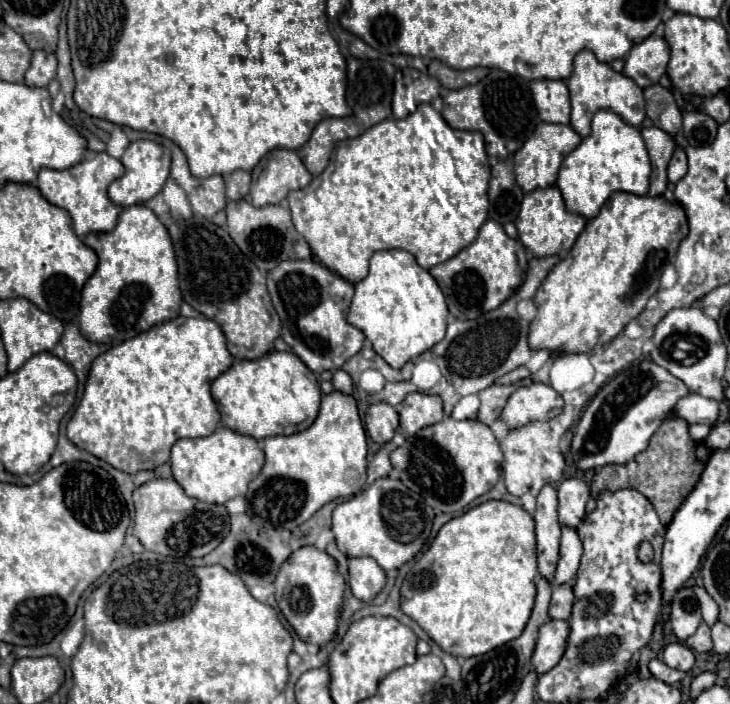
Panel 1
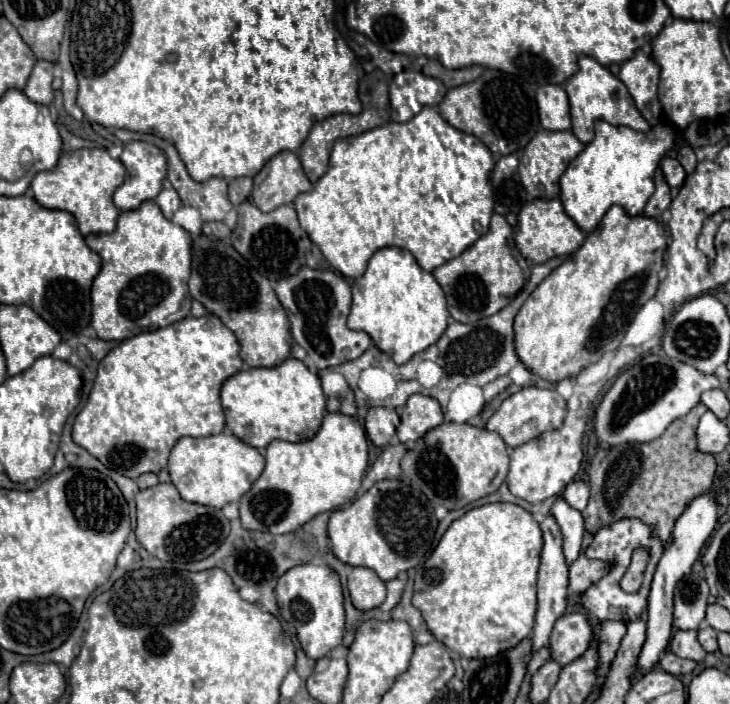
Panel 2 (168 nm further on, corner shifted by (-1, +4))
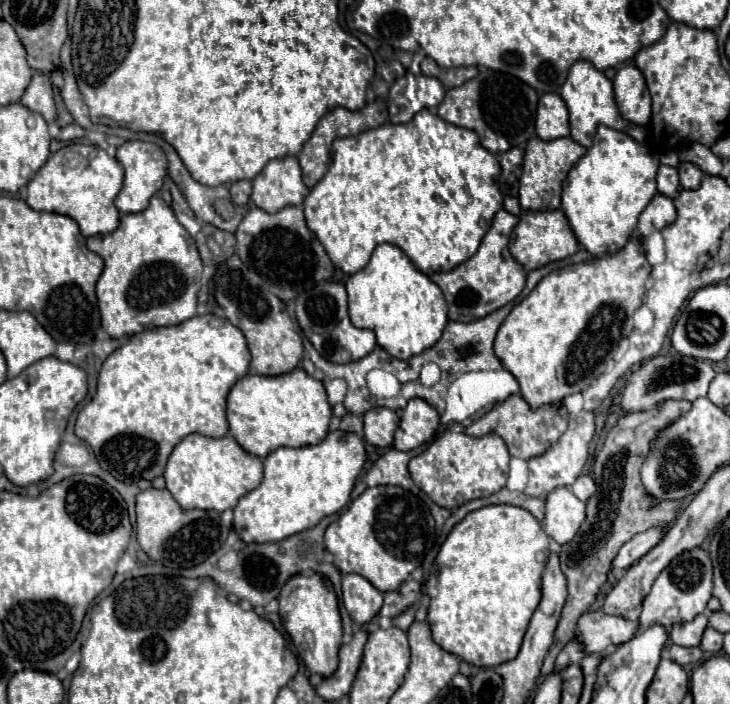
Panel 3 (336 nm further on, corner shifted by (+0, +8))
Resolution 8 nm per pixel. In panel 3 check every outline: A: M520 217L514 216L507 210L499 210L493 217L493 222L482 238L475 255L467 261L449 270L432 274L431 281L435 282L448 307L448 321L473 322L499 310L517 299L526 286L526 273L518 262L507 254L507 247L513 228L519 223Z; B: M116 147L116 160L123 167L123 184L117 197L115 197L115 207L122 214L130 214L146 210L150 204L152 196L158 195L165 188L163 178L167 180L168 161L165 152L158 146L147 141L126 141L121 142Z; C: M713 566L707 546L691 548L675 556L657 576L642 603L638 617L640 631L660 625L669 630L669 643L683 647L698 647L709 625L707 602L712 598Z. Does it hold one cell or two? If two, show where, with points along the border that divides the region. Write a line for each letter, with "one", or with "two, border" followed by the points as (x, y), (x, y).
A: one
B: one
C: two, border (706, 613), (698, 613), (691, 619), (675, 623), (668, 629)

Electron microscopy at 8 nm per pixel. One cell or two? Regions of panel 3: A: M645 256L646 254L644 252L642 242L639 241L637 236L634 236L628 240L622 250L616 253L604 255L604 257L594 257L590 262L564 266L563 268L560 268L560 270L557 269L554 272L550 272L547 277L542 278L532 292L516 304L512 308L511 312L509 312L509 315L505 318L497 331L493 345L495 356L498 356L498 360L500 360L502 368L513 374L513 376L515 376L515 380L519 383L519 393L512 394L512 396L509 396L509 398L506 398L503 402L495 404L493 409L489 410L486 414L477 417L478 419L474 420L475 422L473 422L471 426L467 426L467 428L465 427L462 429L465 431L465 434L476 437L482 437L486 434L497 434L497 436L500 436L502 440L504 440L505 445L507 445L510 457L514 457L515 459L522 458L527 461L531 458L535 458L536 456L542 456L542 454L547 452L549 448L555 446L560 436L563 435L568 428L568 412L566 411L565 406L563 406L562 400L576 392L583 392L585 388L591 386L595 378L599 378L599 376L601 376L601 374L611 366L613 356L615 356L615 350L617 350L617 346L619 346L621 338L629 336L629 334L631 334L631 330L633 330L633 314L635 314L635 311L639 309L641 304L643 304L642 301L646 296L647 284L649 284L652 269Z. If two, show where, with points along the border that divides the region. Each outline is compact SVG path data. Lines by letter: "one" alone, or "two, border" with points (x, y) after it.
A: two, border (517, 393), (534, 408), (549, 403), (561, 403)

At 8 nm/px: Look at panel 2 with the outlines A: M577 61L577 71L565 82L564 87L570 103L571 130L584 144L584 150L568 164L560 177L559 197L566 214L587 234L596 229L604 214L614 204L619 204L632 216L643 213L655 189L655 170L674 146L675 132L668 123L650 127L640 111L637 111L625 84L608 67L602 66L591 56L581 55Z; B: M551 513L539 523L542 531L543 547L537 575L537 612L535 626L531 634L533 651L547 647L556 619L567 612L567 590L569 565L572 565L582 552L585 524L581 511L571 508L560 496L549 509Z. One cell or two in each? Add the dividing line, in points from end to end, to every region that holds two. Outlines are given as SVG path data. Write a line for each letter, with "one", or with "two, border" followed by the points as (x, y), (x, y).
A: two, border (651, 129), (638, 131), (600, 118), (594, 123), (594, 135), (584, 145)
B: two, border (551, 513), (559, 528), (563, 556), (569, 564)

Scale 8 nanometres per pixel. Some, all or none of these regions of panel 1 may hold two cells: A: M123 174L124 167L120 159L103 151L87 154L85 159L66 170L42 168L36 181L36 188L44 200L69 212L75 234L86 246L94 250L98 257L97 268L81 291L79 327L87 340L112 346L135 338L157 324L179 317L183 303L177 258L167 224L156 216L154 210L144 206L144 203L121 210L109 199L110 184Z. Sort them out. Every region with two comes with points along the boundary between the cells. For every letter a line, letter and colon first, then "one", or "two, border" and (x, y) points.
A: two, border (121, 210), (112, 229), (109, 231), (89, 232), (83, 239)

